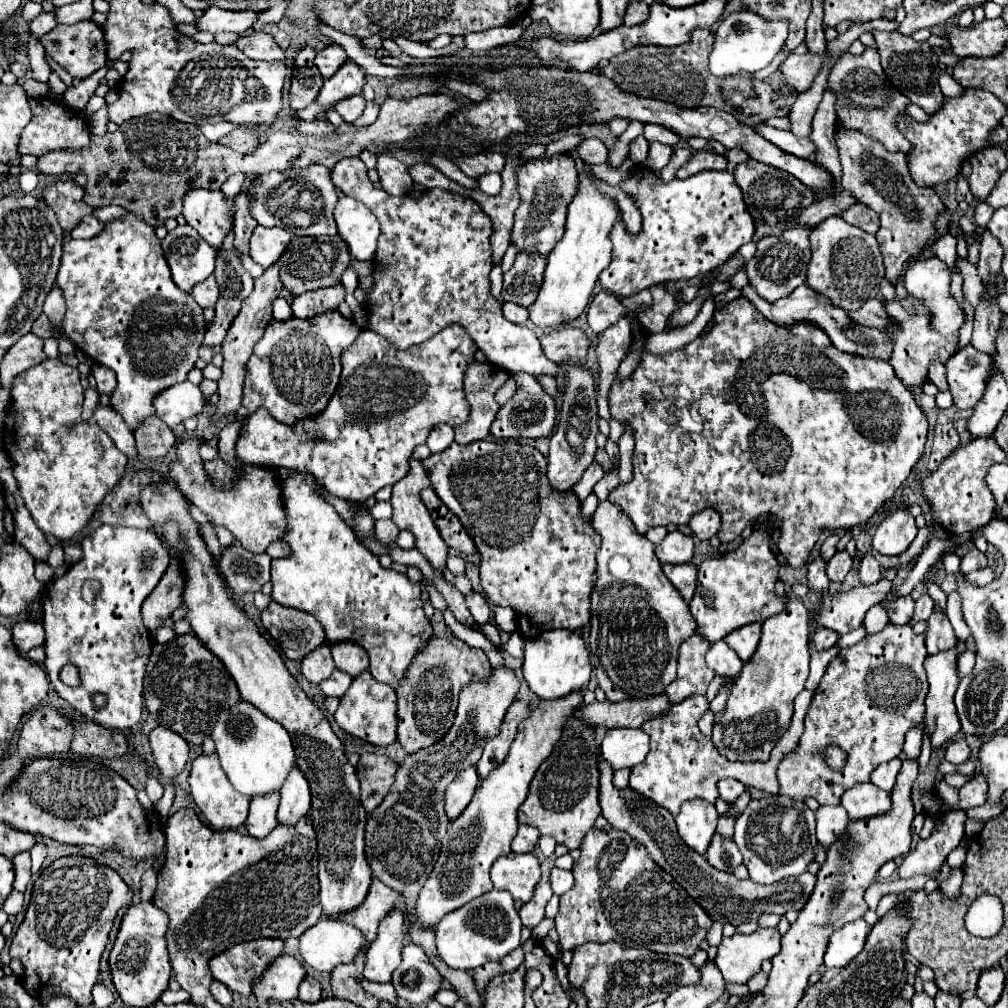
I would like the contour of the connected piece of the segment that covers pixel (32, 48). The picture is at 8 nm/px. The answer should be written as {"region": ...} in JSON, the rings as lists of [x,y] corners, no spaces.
{"region":[[[29,33],[27,49],[29,49],[29,55],[27,55],[27,57],[29,57],[31,71],[33,71],[33,79],[47,83],[51,69],[49,69],[49,65],[47,65],[47,61],[45,61],[45,49],[43,49],[43,45],[39,43],[39,39],[33,37],[31,33]]]}

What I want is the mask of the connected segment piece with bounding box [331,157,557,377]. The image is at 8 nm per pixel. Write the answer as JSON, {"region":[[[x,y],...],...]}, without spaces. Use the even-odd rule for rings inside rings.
{"region":[[[359,157],[341,159],[331,169],[333,185],[345,195],[365,203],[381,225],[381,235],[375,253],[375,287],[367,295],[367,329],[387,337],[397,349],[409,349],[431,339],[435,333],[451,323],[459,323],[467,329],[477,347],[485,353],[487,361],[505,367],[505,371],[525,371],[531,375],[555,375],[557,365],[545,359],[537,335],[523,327],[507,321],[501,313],[501,303],[489,291],[489,271],[491,271],[491,243],[489,235],[493,231],[491,219],[483,209],[469,197],[445,191],[429,189],[419,199],[409,195],[393,197],[385,191],[377,191],[369,177],[367,167]]]}

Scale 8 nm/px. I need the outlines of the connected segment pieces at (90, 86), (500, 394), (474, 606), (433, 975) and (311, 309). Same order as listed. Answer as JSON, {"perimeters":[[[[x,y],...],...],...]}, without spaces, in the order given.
{"perimeters":[[[[103,67],[101,71],[97,71],[97,75],[91,75],[89,79],[83,79],[83,81],[75,83],[73,87],[69,87],[69,89],[63,93],[65,105],[67,105],[69,109],[73,109],[73,111],[83,111],[85,105],[87,105],[87,101],[89,101],[89,97],[95,93],[99,81],[105,77],[105,73],[107,73],[107,67]]],[[[507,379],[505,385],[501,385],[501,389],[497,389],[497,395],[495,395],[497,397],[497,403],[503,405],[507,399],[511,399],[515,395],[515,391],[517,391],[515,381],[513,379]]],[[[475,591],[467,593],[467,595],[465,595],[465,603],[467,603],[467,607],[469,607],[469,611],[471,611],[473,619],[477,619],[477,623],[479,623],[479,625],[483,625],[483,623],[487,623],[487,621],[491,619],[493,609],[489,607],[487,599],[485,599],[485,597],[481,597],[479,593],[475,593]]],[[[409,943],[403,947],[403,961],[393,971],[391,983],[397,991],[397,997],[409,1001],[411,1005],[423,1005],[441,989],[443,977],[431,965],[423,949]]],[[[329,287],[329,289],[317,289],[305,295],[299,295],[293,299],[291,309],[297,319],[311,319],[313,315],[335,311],[345,301],[345,287]]]]}

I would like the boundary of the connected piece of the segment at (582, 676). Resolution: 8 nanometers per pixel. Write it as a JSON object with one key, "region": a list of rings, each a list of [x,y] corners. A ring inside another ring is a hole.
{"region":[[[549,629],[545,633],[539,633],[533,639],[527,639],[523,675],[531,691],[539,699],[559,699],[573,691],[581,691],[591,677],[589,651],[585,647],[585,641],[581,639],[581,635],[569,629]]]}

